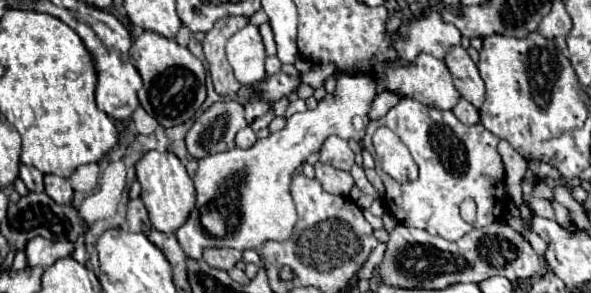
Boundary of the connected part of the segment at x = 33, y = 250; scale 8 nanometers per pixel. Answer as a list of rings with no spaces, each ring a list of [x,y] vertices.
[[[33,238],[27,248],[27,260],[29,266],[41,266],[43,270],[47,270],[49,266],[55,264],[55,260],[71,256],[75,250],[73,242],[49,242],[47,238]]]

